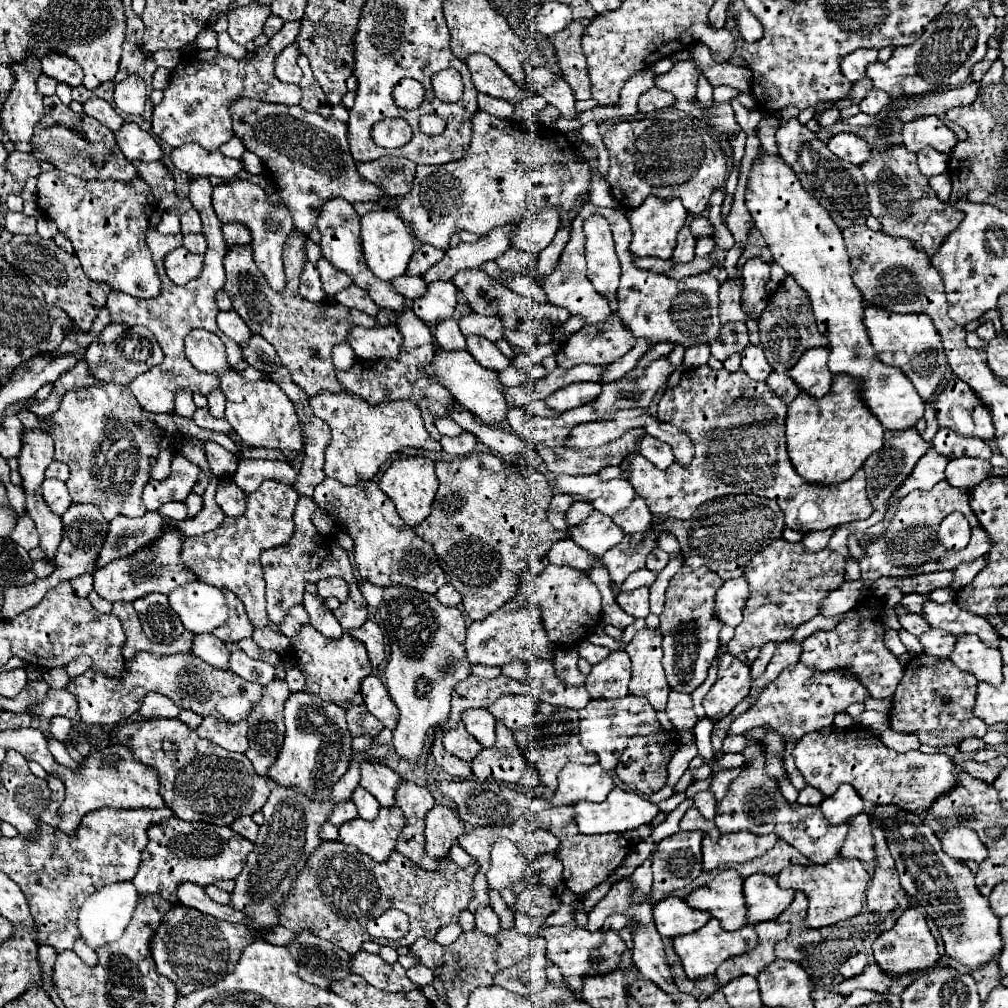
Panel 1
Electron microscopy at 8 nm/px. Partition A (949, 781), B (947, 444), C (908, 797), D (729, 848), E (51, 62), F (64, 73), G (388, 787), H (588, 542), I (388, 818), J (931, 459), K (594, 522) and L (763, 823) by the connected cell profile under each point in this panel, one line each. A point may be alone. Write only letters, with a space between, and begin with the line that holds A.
A C
B
D
E F
G
H K
I
J
L

